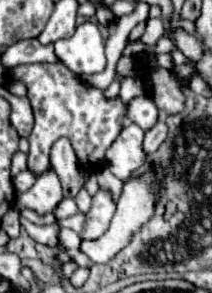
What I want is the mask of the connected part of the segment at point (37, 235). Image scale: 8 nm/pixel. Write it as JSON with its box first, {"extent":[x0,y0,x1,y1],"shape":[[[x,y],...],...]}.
{"extent":[20,217,58,245],"shape":[[[20,217],[20,223],[22,223],[22,227],[26,229],[26,233],[28,233],[34,241],[38,241],[38,243],[48,243],[48,245],[58,243],[58,225],[56,225],[56,223],[52,223],[52,225],[34,225],[34,223],[30,223],[30,221],[24,219],[24,217]]]}

